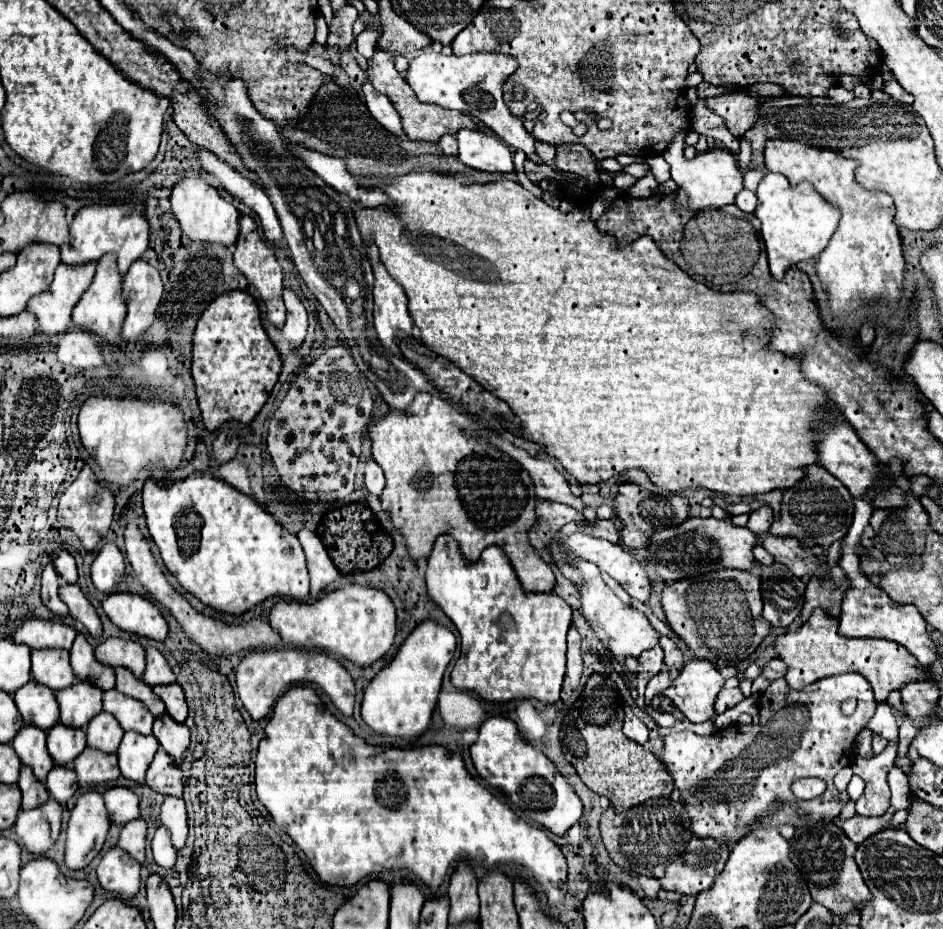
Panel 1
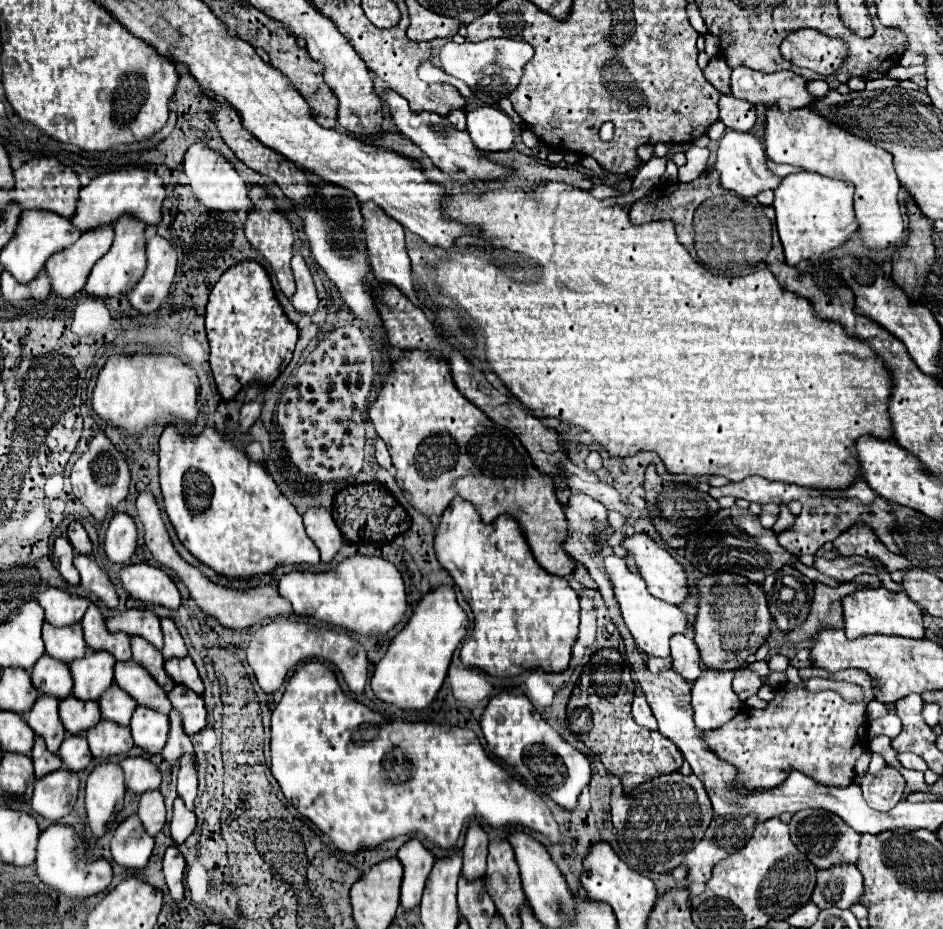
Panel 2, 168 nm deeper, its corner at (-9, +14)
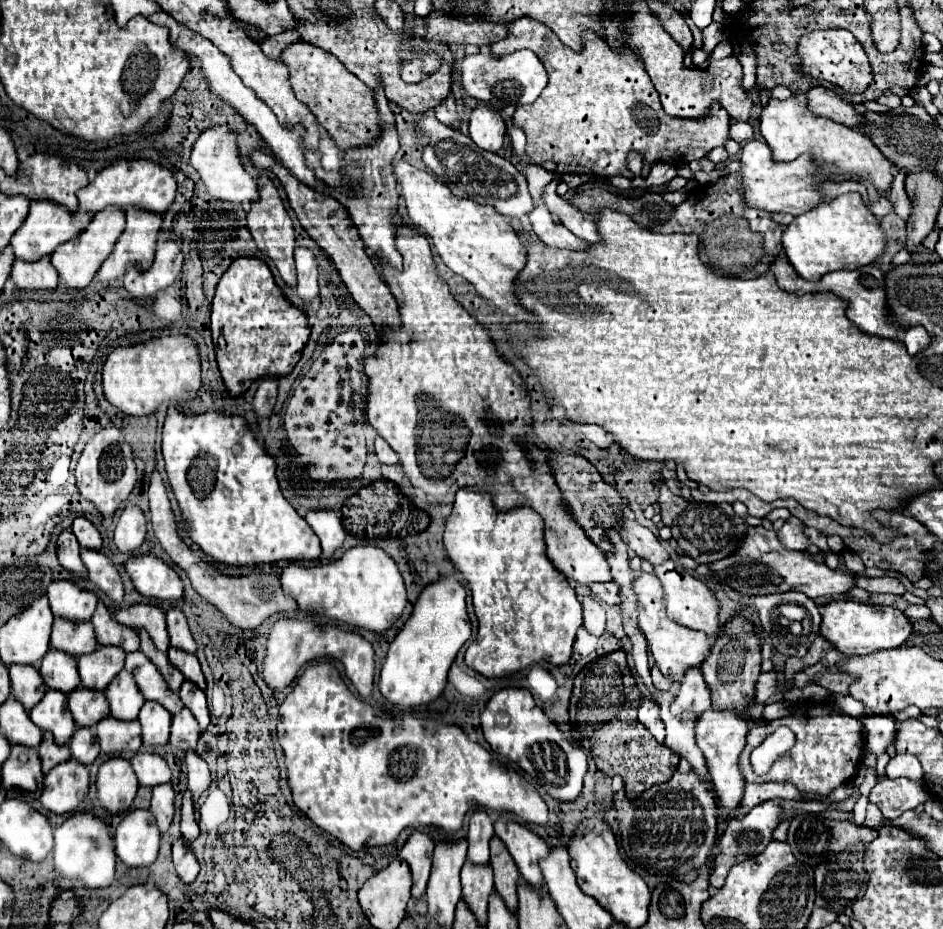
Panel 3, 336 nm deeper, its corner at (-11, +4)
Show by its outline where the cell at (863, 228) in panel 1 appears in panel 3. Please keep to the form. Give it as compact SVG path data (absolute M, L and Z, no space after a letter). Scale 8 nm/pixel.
M797 94L787 100L769 100L761 112L759 130L769 144L775 162L791 162L801 154L811 154L815 162L823 164L825 168L837 168L839 172L835 174L835 180L839 182L857 176L857 172L865 172L865 176L859 174L859 182L867 188L871 204L891 190L893 164L879 154L879 148L869 138L863 138L863 134L857 130L811 114L807 110L805 94Z

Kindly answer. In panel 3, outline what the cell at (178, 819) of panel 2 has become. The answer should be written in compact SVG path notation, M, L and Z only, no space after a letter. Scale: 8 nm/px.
M189 792L183 794L183 806L181 806L181 834L183 840L193 842L199 836L199 826L195 822L195 814L193 814L193 802Z

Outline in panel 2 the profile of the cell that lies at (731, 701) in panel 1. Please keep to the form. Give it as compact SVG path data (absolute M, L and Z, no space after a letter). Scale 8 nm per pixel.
M739 672L735 678L733 678L733 692L741 698L741 700L747 700L749 696L755 696L757 690L761 688L763 680L759 674L755 672Z

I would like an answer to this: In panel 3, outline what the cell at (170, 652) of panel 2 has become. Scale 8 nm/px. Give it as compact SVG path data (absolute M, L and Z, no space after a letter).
M173 608L167 612L167 632L171 638L171 648L177 648L187 654L195 654L197 644L189 632L187 618L179 608Z

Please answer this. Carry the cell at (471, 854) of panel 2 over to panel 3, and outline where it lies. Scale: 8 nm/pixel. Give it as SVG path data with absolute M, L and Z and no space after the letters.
M485 812L471 816L467 833L467 860L479 866L489 864L489 840L493 836L493 820Z

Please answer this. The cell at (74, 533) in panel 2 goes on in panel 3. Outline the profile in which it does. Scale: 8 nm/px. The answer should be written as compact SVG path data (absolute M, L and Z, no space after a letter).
M81 516L75 518L71 530L73 530L73 534L77 536L77 540L79 540L79 544L83 548L89 548L89 550L99 550L101 548L101 536L99 536L97 528L89 520L85 520Z

